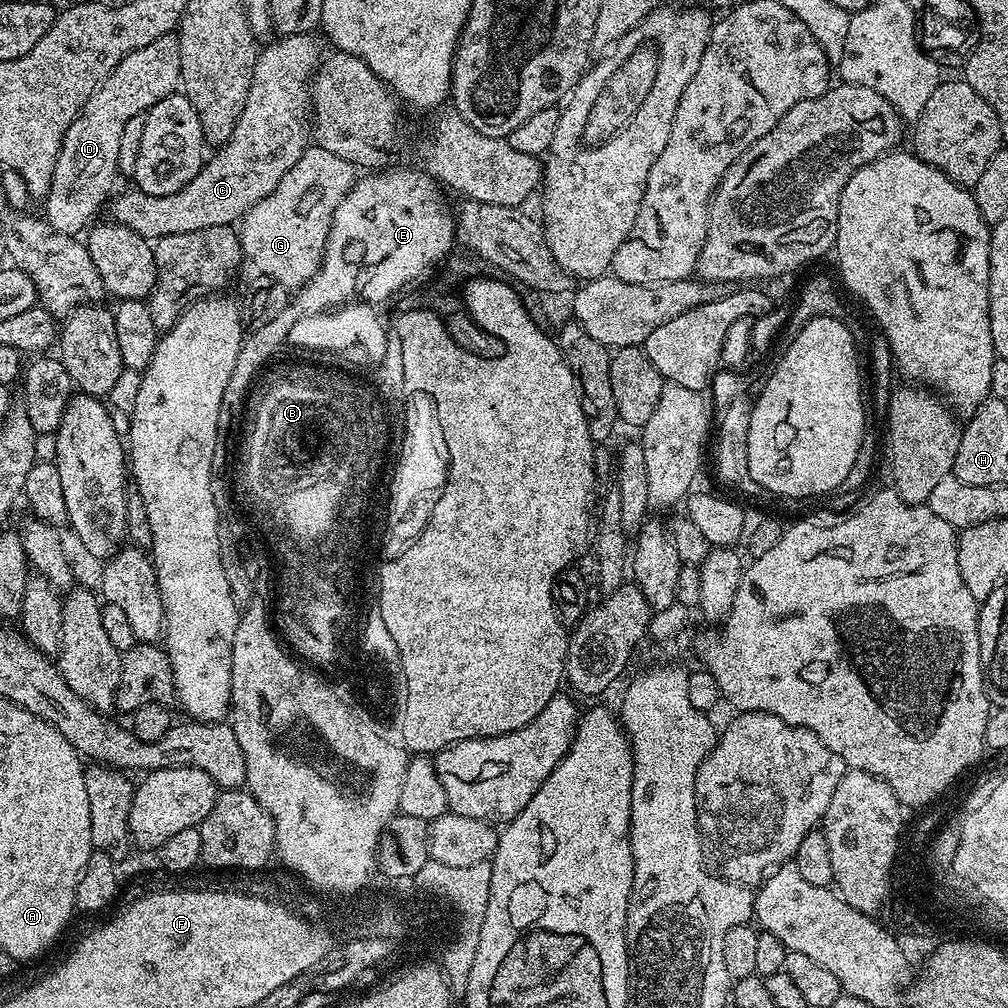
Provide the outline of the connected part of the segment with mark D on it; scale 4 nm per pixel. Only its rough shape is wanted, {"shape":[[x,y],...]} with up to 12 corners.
{"shape":[[175,35],[142,46],[66,130],[43,215],[75,237],[109,203],[122,129],[181,87]]}

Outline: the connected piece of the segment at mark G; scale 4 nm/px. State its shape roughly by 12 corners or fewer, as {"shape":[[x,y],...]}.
{"shape":[[308,147],[239,221],[260,276],[303,288],[320,271],[356,165]]}

